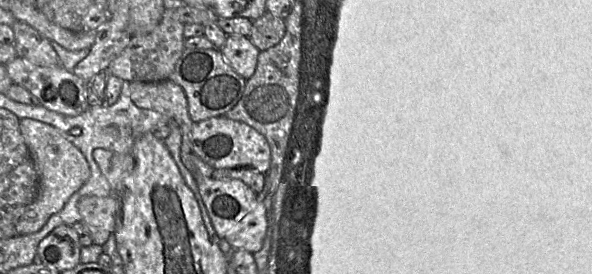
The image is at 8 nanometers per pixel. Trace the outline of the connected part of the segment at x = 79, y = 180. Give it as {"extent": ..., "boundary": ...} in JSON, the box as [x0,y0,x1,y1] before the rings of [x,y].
{"extent":[16,118,88,236],"boundary":[[[22,118],[19,128],[38,174],[37,195],[16,224],[17,236],[23,236],[40,230],[52,215],[64,207],[70,196],[88,178],[88,164],[82,152],[55,127]]]}

